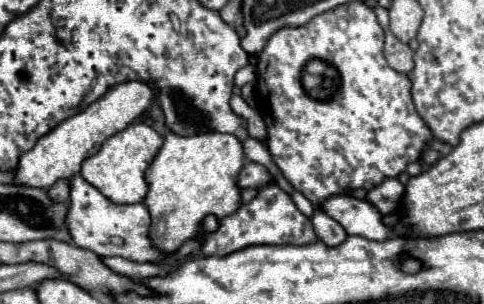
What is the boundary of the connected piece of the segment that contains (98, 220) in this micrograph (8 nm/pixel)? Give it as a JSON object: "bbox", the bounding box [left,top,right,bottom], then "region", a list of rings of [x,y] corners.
{"bbox":[66,175,162,261],"region":[[[80,175],[70,179],[70,199],[68,199],[68,213],[66,213],[66,227],[72,241],[82,247],[90,249],[100,257],[124,257],[130,261],[156,261],[162,259],[162,253],[150,245],[148,227],[150,215],[144,203],[136,205],[116,205],[106,199],[100,191],[96,191],[86,179]]]}

